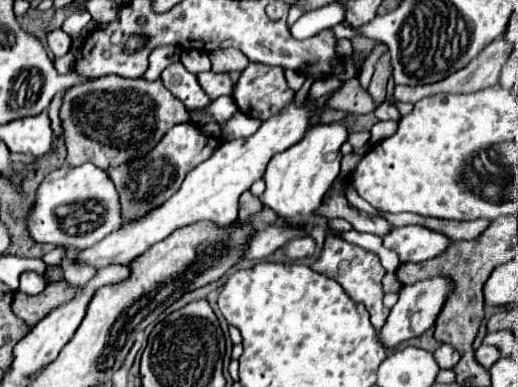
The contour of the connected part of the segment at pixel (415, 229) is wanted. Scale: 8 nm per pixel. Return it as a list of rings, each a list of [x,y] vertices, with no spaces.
[[[394,226],[390,234],[382,236],[382,244],[394,250],[402,262],[424,262],[442,254],[448,238],[422,226]]]

